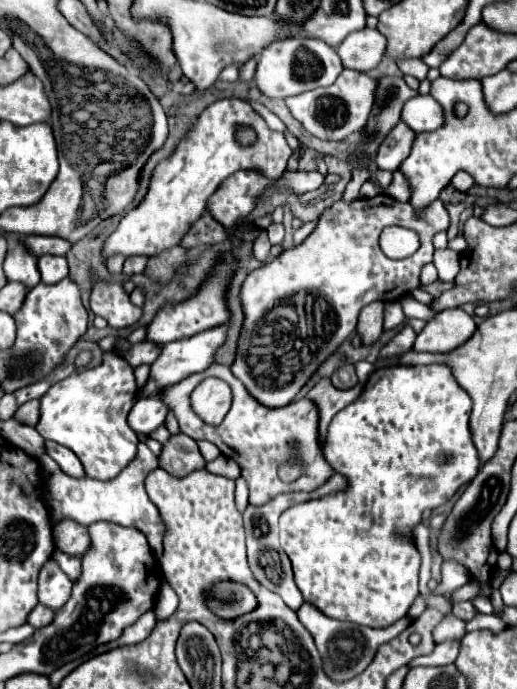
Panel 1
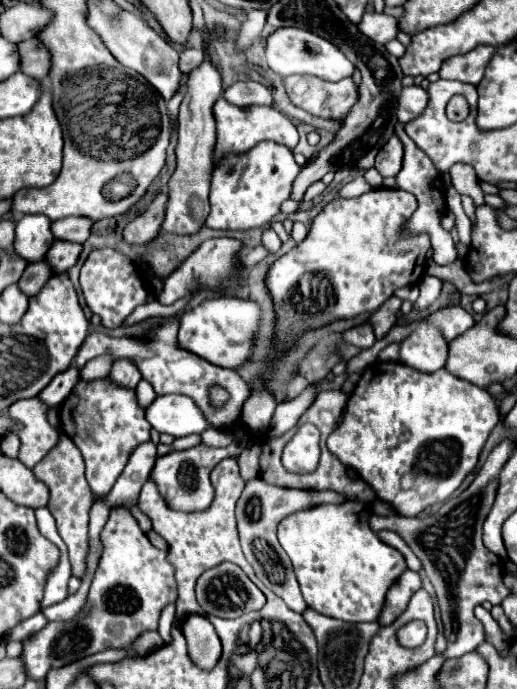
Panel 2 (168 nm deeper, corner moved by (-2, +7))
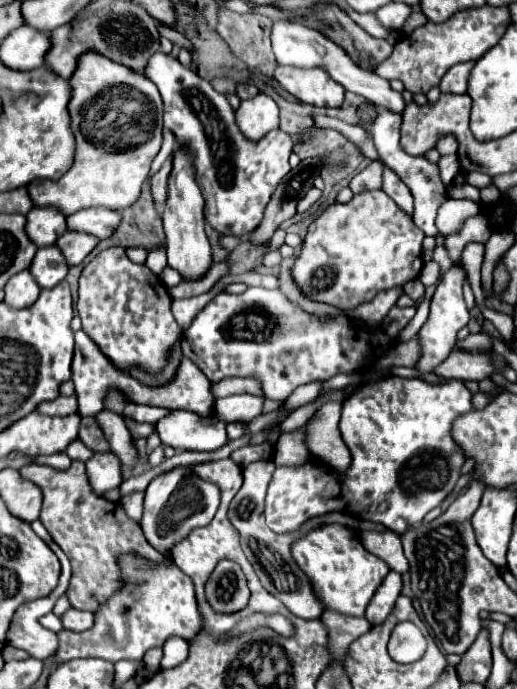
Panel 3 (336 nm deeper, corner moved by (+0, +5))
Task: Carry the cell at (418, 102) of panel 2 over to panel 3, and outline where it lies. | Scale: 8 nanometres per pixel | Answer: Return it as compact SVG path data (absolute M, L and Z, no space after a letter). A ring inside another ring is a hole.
M278 20L272 26L272 50L276 54L276 62L284 64L284 66L298 66L298 68L314 68L314 66L322 66L338 84L342 84L346 90L364 96L366 100L386 106L388 110L394 112L402 112L404 110L404 98L400 92L394 92L388 84L388 80L380 78L378 74L360 68L358 64L352 62L352 58L338 46L334 44L330 38L326 38L322 32L298 24L298 22L290 22L290 20Z

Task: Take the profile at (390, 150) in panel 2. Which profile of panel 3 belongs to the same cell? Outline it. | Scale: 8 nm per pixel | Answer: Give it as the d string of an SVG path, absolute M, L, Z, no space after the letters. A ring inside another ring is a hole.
M372 162L366 170L362 170L360 174L356 174L350 180L350 190L354 194L360 194L366 190L376 190L382 186L382 164L380 162Z

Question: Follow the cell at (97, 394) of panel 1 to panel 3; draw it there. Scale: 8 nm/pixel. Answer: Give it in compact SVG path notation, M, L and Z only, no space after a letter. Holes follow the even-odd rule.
M114 454L92 456L86 462L86 470L88 470L88 478L90 478L90 484L92 484L92 490L98 496L102 496L110 488L118 488L120 482L122 482L120 460Z

